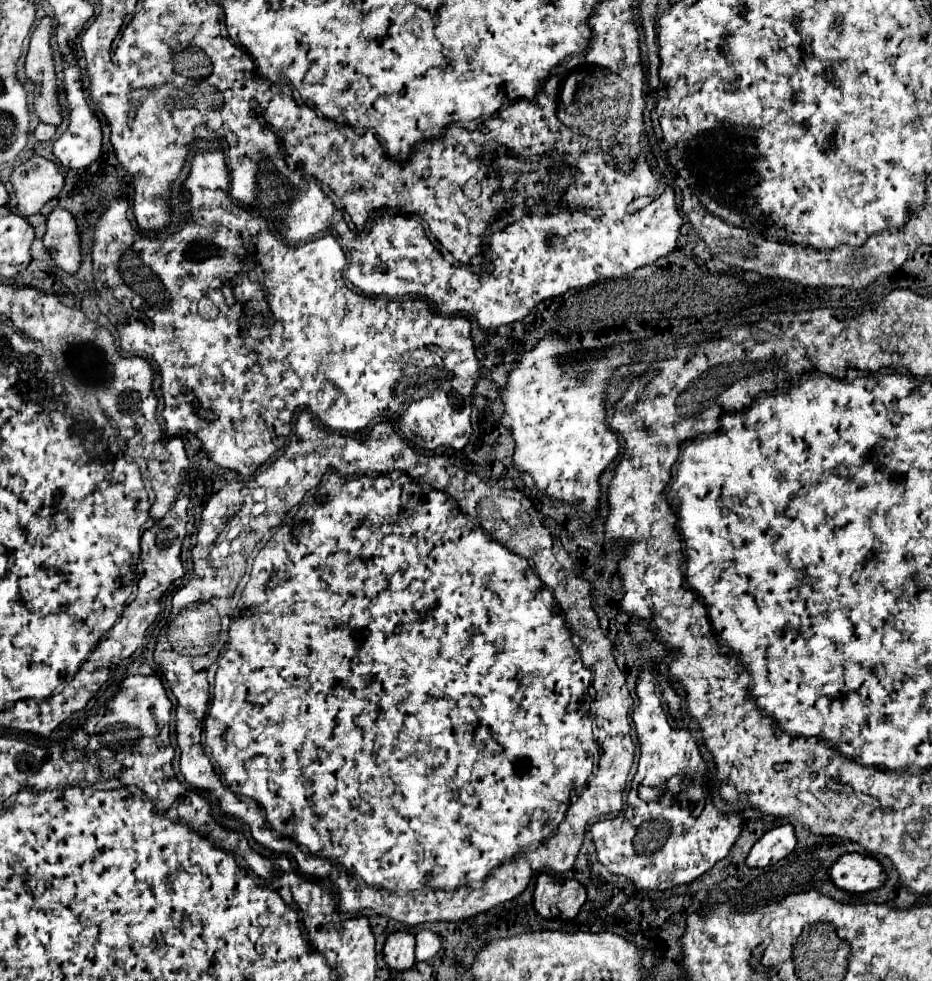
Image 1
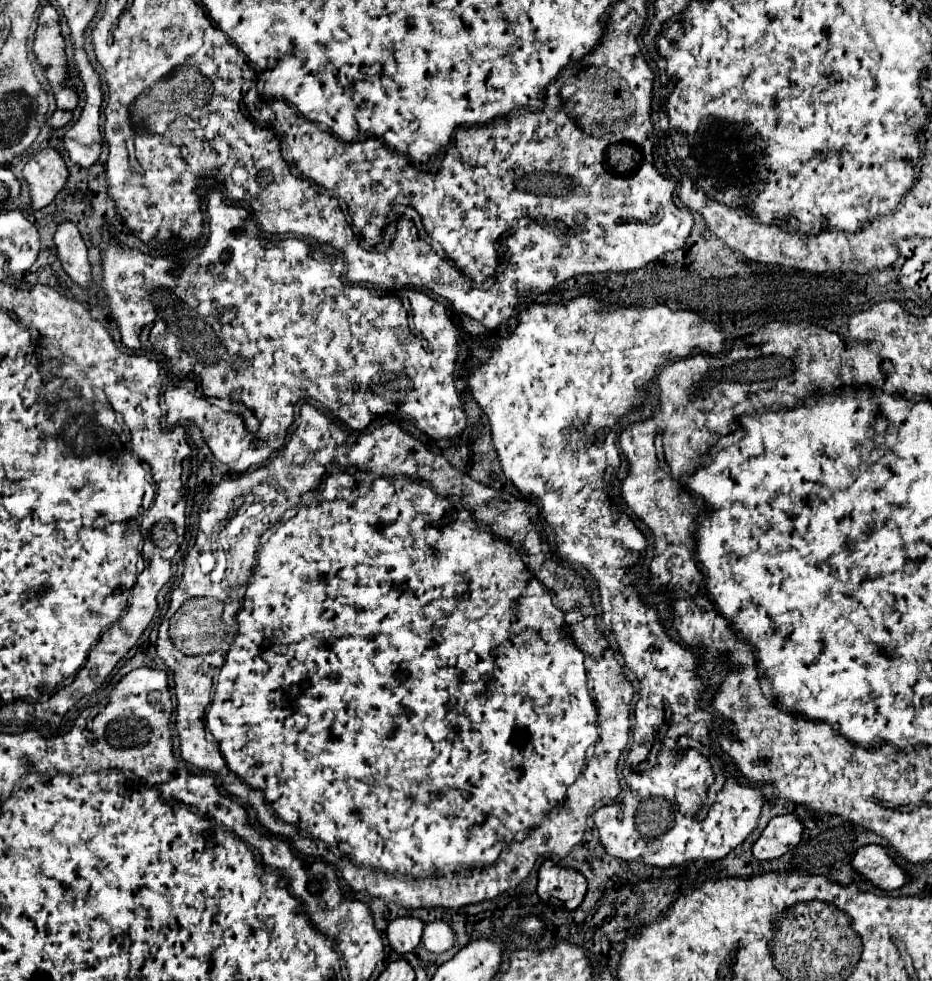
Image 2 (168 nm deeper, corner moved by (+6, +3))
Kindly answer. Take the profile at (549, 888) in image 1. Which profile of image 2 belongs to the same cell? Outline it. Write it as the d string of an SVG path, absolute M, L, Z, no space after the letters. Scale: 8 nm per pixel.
M546 859L538 871L538 895L542 901L556 897L566 909L576 909L586 895L586 879L580 871L560 867L552 859Z

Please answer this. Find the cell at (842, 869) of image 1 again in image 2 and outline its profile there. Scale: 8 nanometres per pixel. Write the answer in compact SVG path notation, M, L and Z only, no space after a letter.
M882 845L860 847L852 859L852 867L872 881L872 885L884 891L900 889L910 881L910 875L894 863L894 859L888 855L888 849Z

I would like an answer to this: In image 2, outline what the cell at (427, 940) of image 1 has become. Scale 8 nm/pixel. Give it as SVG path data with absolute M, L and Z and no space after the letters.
M444 921L428 923L424 927L422 943L432 953L444 953L444 951L448 951L454 945L454 941L456 941L456 935L454 935L452 927L448 923L444 923Z

